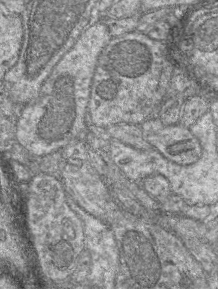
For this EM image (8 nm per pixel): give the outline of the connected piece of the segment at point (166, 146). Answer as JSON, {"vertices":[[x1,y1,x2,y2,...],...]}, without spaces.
{"vertices":[[158,118,140,124,145,140,165,158,177,164,192,164,202,154,200,141,186,126,164,125]]}

